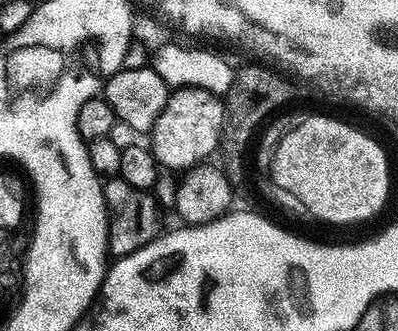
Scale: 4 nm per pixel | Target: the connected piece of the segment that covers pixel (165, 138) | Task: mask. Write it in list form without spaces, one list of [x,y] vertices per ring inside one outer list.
[[[190,86],[174,89],[151,131],[151,149],[158,167],[184,172],[212,159],[209,157],[214,157],[221,145],[224,123],[225,103],[218,95]]]

